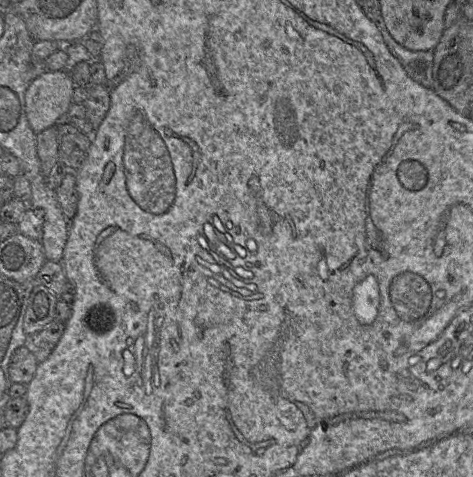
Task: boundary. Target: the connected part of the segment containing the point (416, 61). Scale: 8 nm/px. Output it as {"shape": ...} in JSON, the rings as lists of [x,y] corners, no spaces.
{"shape":[[[386,26],[379,28],[379,31],[386,46],[400,62],[408,76],[422,86],[432,88],[433,52],[408,50],[393,39]]]}

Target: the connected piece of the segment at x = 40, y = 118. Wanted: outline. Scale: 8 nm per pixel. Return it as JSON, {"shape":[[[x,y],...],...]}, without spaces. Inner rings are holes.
{"shape":[[[64,70],[46,71],[30,82],[25,92],[25,111],[36,135],[64,120],[74,88],[70,74]]]}

